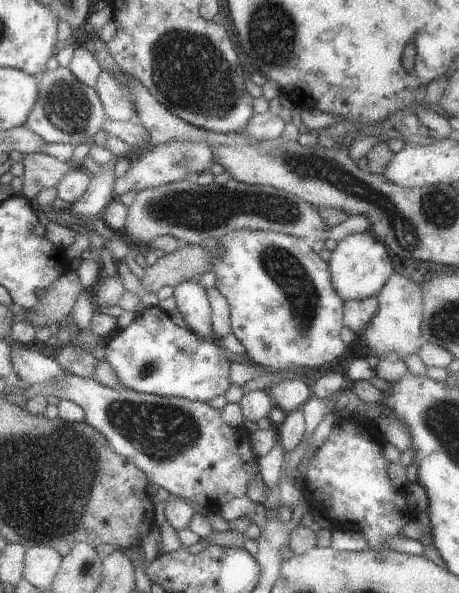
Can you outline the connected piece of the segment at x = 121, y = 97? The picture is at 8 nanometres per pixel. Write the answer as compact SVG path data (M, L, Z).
M100 72L93 90L98 94L104 116L111 121L135 122L136 112L126 90L110 78L108 72Z

